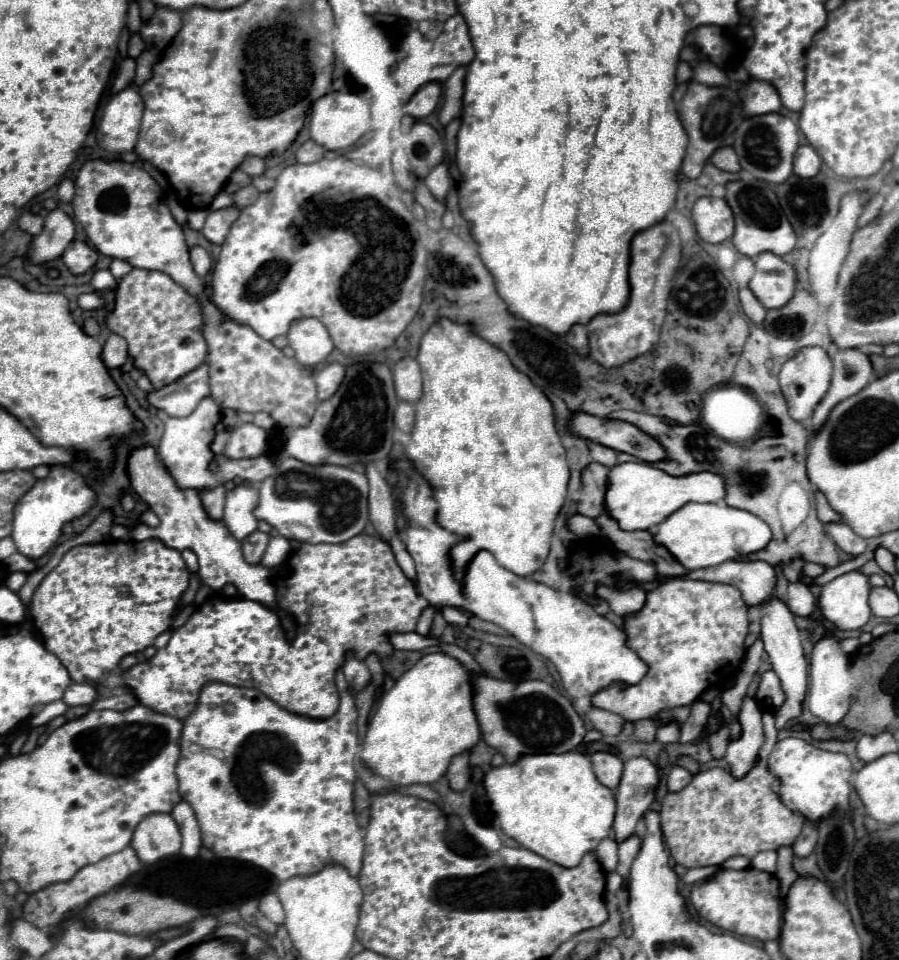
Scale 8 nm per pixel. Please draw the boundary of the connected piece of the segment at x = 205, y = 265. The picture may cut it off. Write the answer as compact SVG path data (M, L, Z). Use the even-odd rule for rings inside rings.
M190 247L190 261L192 261L194 271L200 277L208 275L208 271L210 271L210 255L206 253L204 247Z

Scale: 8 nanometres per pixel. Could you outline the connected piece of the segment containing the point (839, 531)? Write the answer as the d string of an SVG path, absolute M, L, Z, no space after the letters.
M832 523L828 529L828 535L832 537L832 541L846 553L850 555L860 555L864 553L864 539L858 537L848 525L844 523Z

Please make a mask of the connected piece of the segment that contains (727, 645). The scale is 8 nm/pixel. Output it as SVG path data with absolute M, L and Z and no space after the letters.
M670 579L646 593L644 607L638 613L624 615L622 619L626 647L630 647L648 665L648 673L636 685L610 683L608 687L592 695L592 705L616 713L628 723L640 719L656 719L660 711L694 703L694 699L698 699L708 687L712 687L714 673L718 673L718 669L728 667L730 663L742 663L746 653L744 639L748 635L748 605L744 603L740 591L728 583Z

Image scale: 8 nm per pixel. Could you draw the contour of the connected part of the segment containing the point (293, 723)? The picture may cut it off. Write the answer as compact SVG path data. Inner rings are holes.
M342 668L335 673L340 709L324 721L312 721L280 709L258 689L226 683L208 683L200 691L196 709L182 721L180 761L176 765L178 791L196 813L202 845L218 857L254 863L278 881L294 875L310 875L326 863L336 863L358 877L364 837L354 815L354 763L358 759L356 705Z

